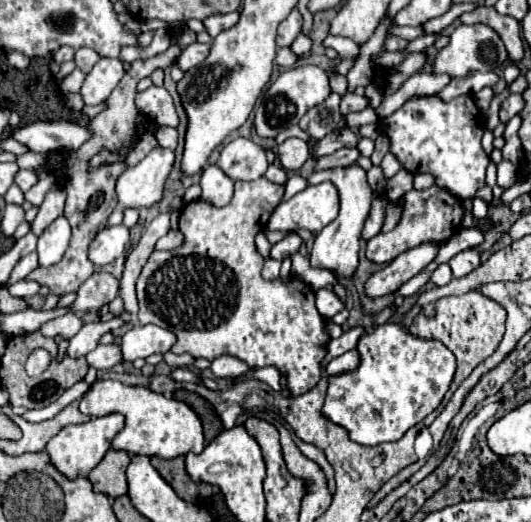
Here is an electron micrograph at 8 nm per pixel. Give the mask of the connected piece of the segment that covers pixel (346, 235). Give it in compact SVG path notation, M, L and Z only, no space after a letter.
M359 165L335 167L335 169L325 169L309 175L309 183L317 183L317 181L331 181L337 187L339 199L341 199L341 211L333 223L329 223L321 233L317 233L315 245L309 253L311 267L335 271L339 277L351 279L359 267L359 239L371 207L371 197L373 197L371 187L367 185L365 171Z

